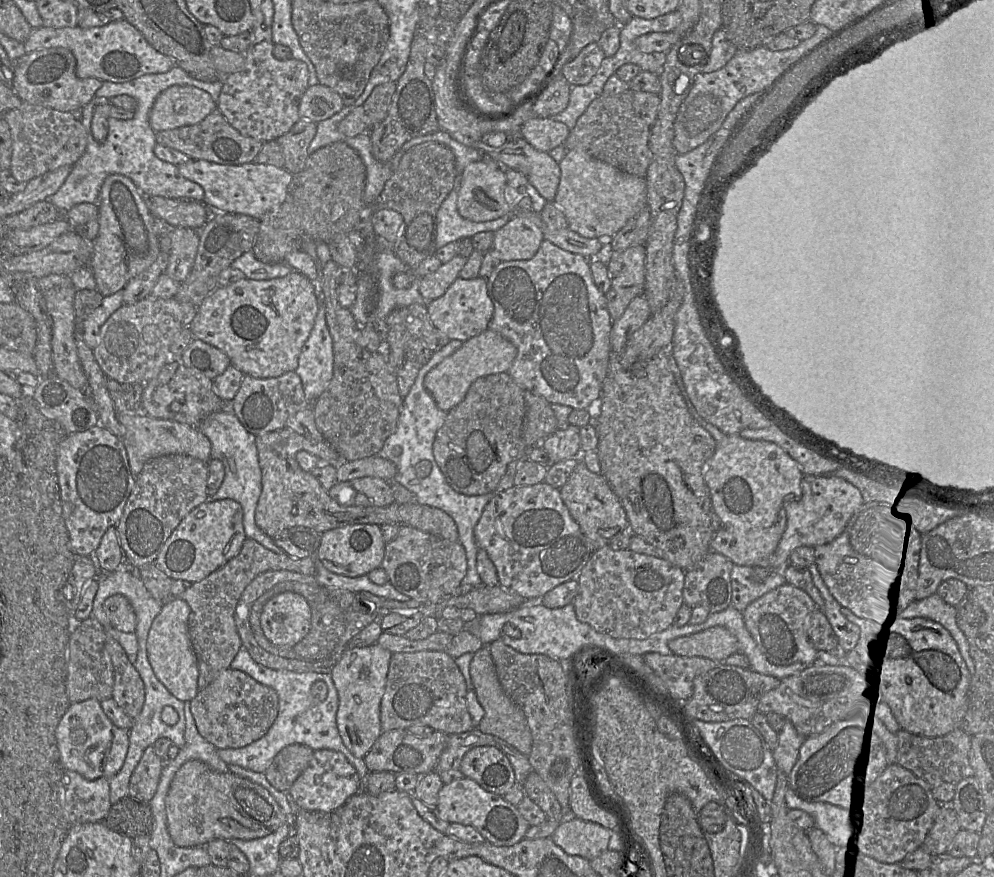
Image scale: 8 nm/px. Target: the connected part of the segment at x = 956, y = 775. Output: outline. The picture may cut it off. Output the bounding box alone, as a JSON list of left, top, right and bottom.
[897,728,973,786]

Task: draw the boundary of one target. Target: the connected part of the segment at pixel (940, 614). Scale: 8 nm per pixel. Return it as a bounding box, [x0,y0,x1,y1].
[902,594,975,673]

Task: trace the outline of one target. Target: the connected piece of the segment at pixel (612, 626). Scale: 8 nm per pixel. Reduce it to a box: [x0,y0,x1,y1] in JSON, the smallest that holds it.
[573,545,685,639]

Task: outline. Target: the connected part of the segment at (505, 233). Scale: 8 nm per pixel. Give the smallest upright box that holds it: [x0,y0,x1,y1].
[491,216,545,261]

